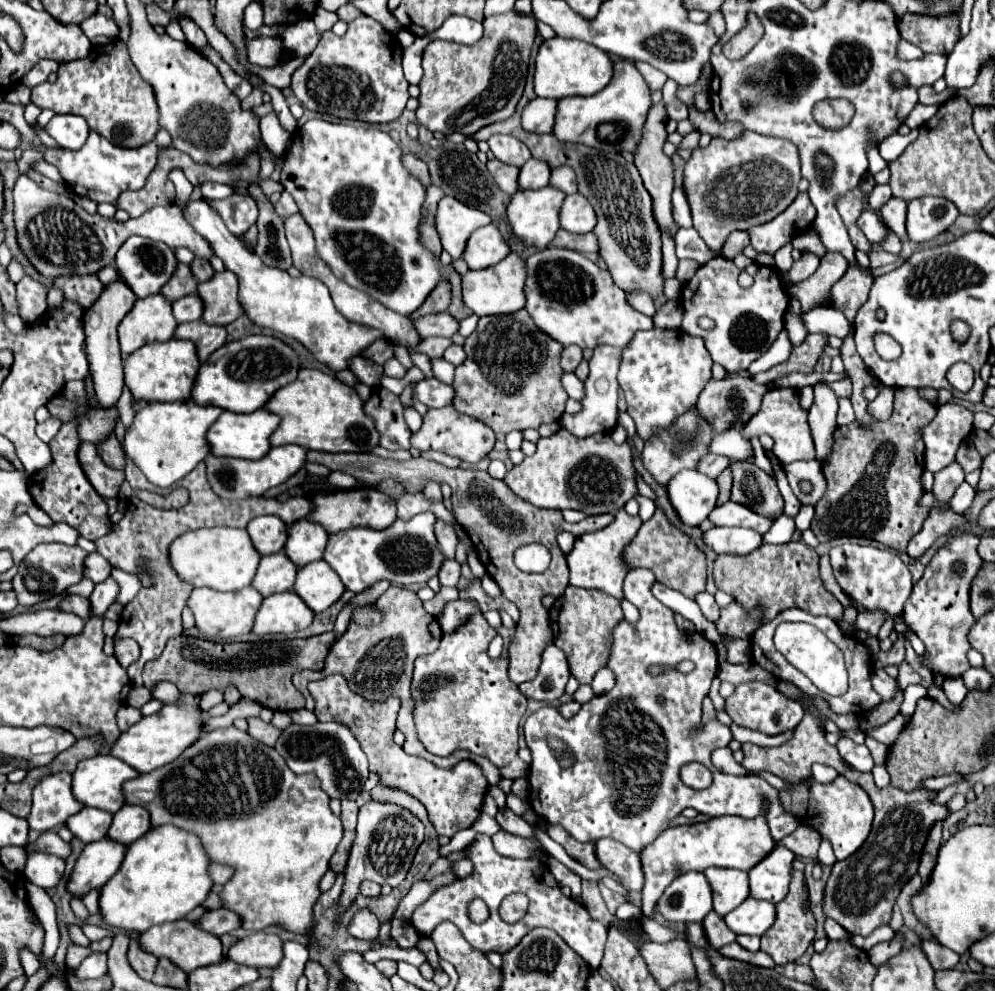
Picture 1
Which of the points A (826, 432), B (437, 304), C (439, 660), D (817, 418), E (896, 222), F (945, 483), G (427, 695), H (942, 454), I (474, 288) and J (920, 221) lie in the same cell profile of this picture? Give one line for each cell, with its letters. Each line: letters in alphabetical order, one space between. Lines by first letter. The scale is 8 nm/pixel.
A D
B
C G
E
F
H
I
J

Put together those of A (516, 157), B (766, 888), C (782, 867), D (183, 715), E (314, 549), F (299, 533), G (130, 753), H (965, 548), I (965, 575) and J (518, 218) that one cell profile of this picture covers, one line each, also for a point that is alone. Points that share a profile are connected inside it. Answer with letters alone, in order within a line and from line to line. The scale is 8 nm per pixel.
A
B C
D G
E F
H I
J

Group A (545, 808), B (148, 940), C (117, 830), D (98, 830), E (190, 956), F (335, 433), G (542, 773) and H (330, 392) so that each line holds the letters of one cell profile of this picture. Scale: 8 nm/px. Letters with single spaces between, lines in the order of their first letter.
A G
B E
C
D
F H

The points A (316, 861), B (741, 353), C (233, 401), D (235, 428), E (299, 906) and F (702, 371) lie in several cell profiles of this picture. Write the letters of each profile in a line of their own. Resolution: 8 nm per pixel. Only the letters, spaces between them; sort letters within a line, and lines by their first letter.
A E
B
C
D
F

